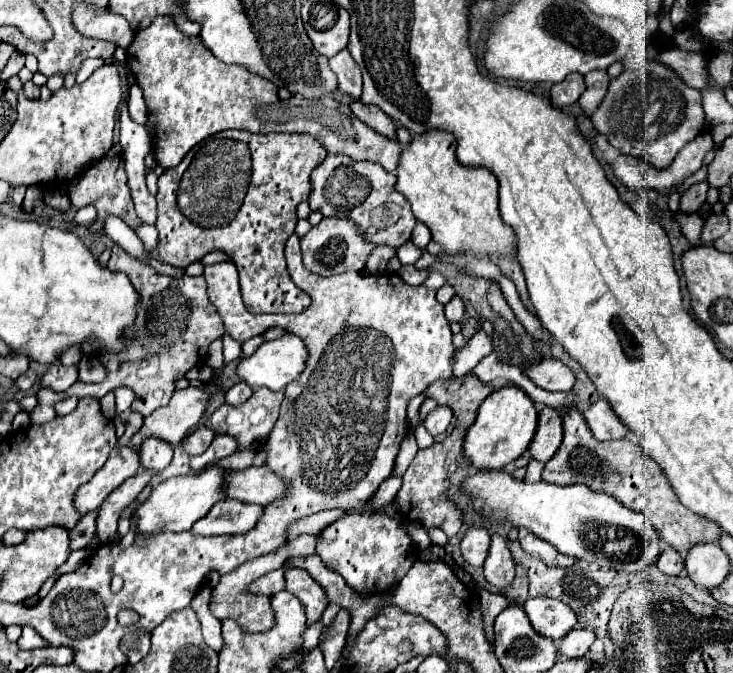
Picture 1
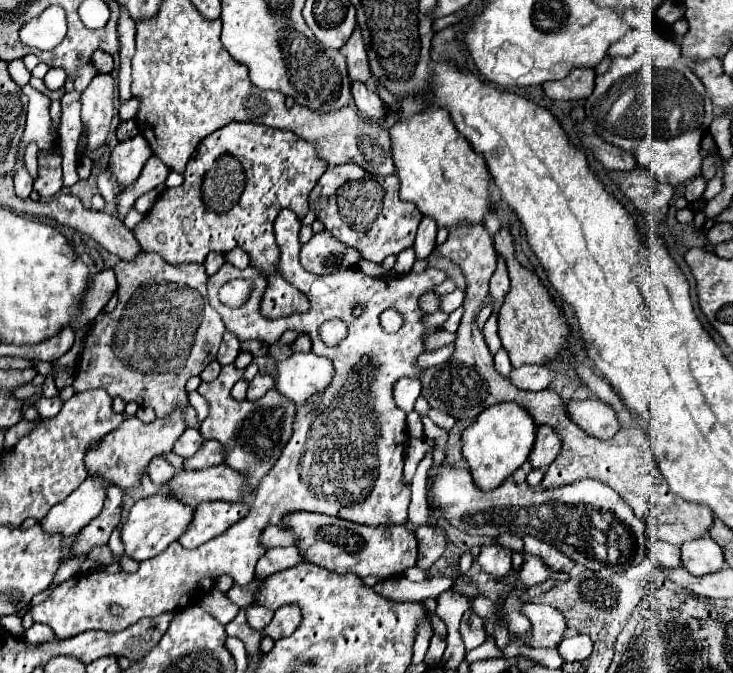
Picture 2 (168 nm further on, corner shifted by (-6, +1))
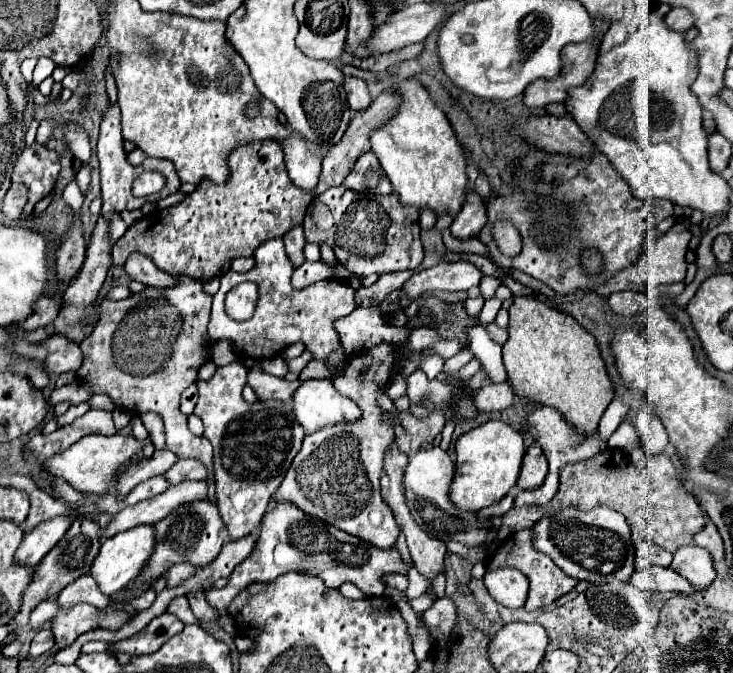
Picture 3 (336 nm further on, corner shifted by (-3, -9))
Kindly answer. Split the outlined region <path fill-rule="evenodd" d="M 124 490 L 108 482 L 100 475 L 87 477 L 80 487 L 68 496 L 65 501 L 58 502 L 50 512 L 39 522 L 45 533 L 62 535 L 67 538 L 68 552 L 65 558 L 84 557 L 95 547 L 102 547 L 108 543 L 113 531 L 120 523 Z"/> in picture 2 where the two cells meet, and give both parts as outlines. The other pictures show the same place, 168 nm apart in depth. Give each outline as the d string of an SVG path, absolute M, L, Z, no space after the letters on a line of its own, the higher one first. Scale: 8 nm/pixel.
M100 475L87 477L65 501L58 502L50 509L50 512L46 513L46 516L39 522L42 530L45 530L45 533L62 535L68 540L72 539L73 535L77 535L82 527L90 524L90 521L102 512L106 489L109 488L109 485L108 479L101 478Z
M112 484L106 489L106 497L102 512L90 521L90 524L82 527L77 535L73 535L68 543L68 552L65 558L84 557L95 547L102 547L108 543L113 531L120 523L124 490Z

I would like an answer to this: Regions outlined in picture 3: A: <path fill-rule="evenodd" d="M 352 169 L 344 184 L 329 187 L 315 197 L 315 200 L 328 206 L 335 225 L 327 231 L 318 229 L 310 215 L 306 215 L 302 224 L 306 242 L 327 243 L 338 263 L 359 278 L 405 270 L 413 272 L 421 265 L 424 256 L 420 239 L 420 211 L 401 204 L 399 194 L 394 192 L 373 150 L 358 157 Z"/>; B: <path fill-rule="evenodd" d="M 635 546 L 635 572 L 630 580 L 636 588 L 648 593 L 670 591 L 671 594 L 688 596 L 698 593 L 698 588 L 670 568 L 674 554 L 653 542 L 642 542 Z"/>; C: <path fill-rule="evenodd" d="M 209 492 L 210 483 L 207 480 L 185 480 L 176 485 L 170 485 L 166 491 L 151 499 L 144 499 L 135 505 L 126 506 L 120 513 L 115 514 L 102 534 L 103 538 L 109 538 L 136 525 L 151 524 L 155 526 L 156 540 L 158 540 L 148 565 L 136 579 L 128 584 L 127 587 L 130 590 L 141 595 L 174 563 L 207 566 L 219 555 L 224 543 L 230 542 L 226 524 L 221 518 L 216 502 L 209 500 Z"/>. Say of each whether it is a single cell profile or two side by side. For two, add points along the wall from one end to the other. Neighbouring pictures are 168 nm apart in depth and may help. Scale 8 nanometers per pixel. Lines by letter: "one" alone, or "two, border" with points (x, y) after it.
A: two, border (343, 184), (353, 190), (364, 193), (386, 194), (391, 191), (393, 192)
B: two, border (669, 568), (652, 565), (635, 570)
C: two, border (208, 499), (180, 506), (165, 518), (153, 524)

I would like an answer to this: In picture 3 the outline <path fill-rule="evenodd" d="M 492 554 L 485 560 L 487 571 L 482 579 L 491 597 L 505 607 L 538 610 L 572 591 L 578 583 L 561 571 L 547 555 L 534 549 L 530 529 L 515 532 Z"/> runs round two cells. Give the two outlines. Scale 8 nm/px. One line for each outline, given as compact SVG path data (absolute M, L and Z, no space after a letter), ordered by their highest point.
M530 529L515 532L515 534L512 534L512 536L502 542L502 546L492 554L487 556L488 558L485 560L487 570L499 569L500 567L515 568L515 570L521 571L527 577L529 592L526 603L524 603L524 609L526 611L544 608L562 595L564 596L572 591L578 583L578 580L572 579L565 572L561 571L552 559L547 558L547 555L542 555L534 549Z
M507 567L489 569L482 579L487 591L497 603L510 608L524 608L529 582L521 571Z

